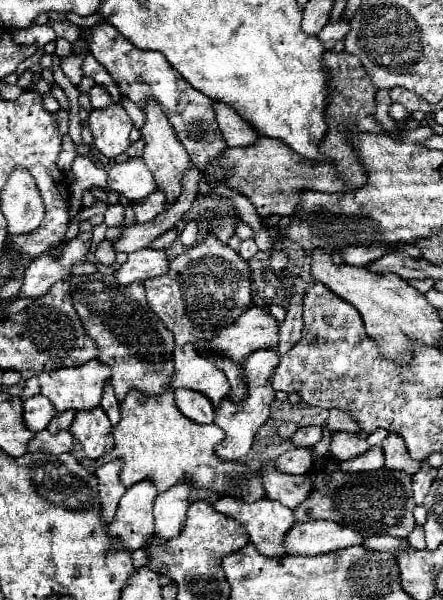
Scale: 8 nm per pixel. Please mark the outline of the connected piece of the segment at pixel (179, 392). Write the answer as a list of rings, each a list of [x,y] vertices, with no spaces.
[[[175,389],[179,411],[197,423],[213,423],[213,403],[193,389]]]

